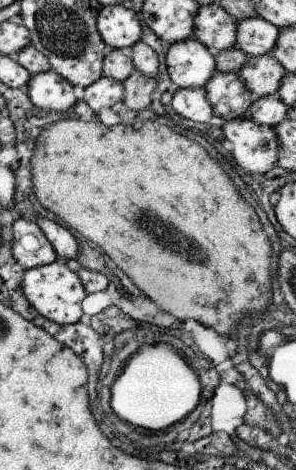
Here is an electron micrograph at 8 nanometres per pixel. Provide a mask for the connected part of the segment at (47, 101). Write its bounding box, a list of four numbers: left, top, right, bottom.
[26,71,78,113]

